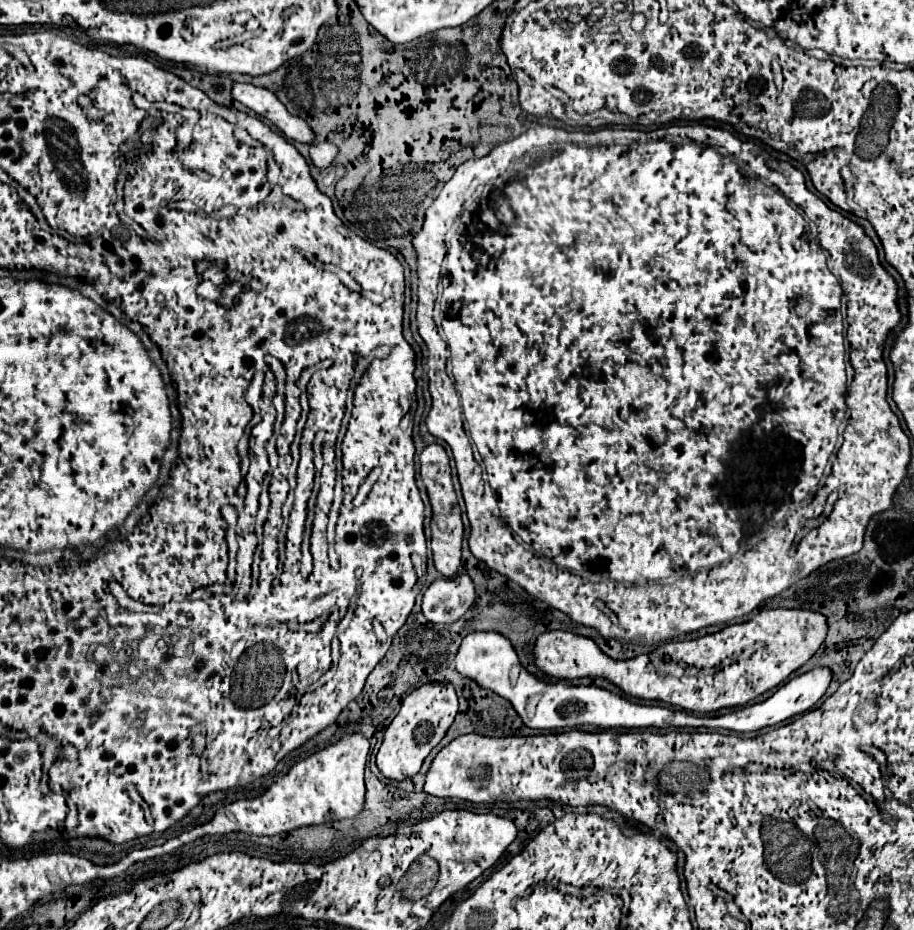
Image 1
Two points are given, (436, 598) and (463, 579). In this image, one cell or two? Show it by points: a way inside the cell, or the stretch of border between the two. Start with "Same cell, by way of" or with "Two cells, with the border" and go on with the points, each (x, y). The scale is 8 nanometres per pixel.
Same cell, by way of (457, 591)

